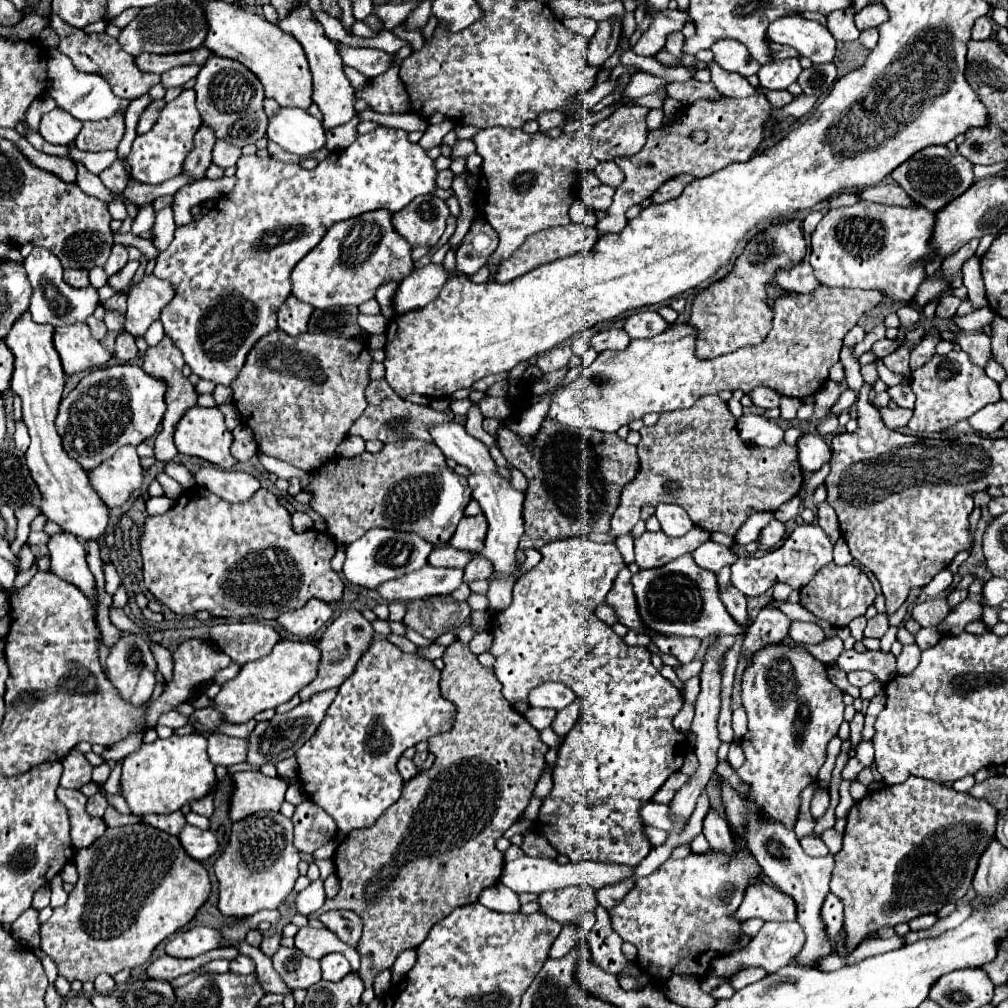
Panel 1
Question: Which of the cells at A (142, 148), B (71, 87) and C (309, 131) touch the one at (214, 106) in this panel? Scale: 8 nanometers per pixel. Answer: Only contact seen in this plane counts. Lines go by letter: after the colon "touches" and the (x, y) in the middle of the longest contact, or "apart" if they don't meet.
A: touches (196, 105)
B: apart
C: touches (266, 127)

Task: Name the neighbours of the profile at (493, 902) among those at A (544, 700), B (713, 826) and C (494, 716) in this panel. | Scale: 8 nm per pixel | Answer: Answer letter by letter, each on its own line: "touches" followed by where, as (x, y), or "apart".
A: apart
B: apart
C: touches (486, 888)

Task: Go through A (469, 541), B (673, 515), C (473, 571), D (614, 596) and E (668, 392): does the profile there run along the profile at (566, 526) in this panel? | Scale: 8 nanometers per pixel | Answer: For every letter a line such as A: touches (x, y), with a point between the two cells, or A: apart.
A: apart
B: apart
C: apart
D: apart
E: touches (579, 428)

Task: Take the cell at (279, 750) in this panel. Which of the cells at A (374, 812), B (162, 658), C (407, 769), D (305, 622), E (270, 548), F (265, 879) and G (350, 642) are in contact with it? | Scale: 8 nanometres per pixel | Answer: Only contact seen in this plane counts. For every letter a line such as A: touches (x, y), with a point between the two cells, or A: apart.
A: touches (320, 723)
B: apart
C: apart
D: apart
E: apart
F: apart
G: touches (318, 692)

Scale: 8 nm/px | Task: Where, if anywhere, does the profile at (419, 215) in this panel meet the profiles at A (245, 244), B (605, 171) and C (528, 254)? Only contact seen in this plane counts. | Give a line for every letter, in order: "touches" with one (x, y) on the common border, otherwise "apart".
A: touches (410, 202)
B: apart
C: apart

